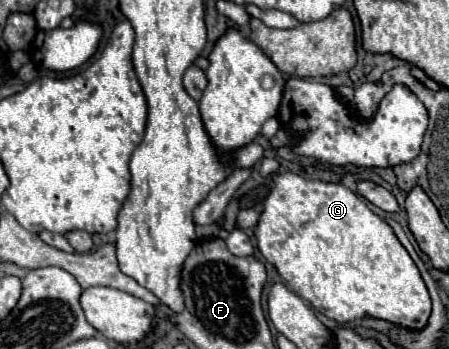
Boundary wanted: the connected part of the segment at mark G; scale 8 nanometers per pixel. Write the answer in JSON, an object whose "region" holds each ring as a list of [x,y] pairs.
{"region":[[[292,172],[278,174],[274,178],[274,188],[262,204],[256,238],[262,256],[274,264],[282,280],[326,318],[346,324],[370,316],[404,326],[408,330],[426,328],[432,302],[414,260],[396,238],[390,224],[374,214],[364,200],[344,184],[306,180]]]}

